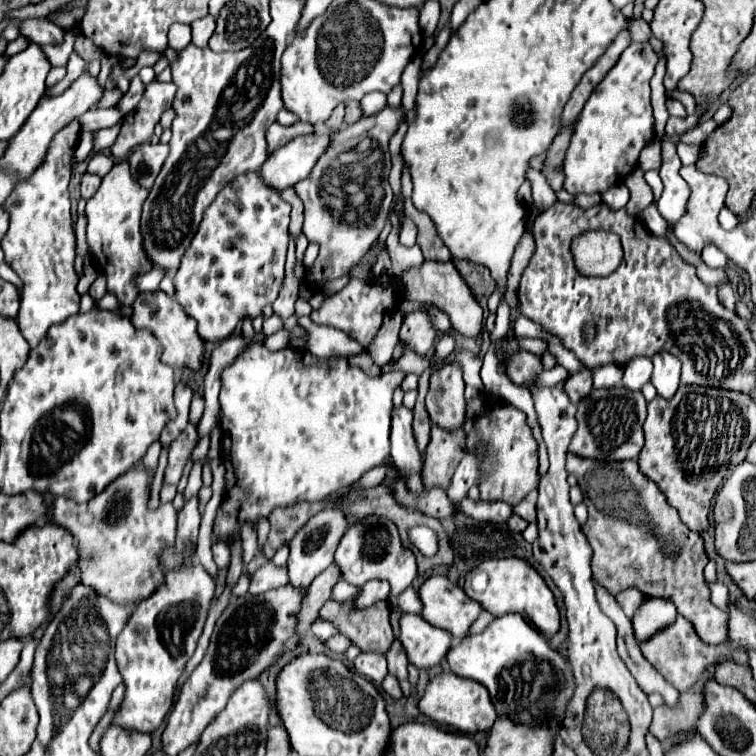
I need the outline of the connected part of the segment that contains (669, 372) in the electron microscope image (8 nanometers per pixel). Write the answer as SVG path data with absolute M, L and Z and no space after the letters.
M661 351L659 355L653 355L653 375L651 375L651 383L657 389L657 395L661 395L663 399L671 399L679 387L679 371L681 371L681 363L679 359L675 359L673 355Z

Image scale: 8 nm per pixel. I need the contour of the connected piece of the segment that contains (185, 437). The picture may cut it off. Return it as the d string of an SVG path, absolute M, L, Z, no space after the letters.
M189 425L169 447L169 459L167 459L167 469L163 475L163 483L167 485L177 485L183 473L183 467L187 463L187 457L191 455L193 447L197 441L197 429Z

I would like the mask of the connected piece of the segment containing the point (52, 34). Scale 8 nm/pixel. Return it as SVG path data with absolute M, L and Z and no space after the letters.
M45 17L23 21L19 31L21 31L21 35L29 37L31 41L45 41L49 45L61 45L63 43L63 29L53 25Z

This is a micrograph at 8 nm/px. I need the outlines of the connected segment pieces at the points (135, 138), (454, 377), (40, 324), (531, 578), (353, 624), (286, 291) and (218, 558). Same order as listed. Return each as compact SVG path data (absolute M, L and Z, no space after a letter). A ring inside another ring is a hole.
M153 81L147 85L139 107L135 107L135 111L125 115L125 123L121 127L121 133L115 141L115 145L111 147L115 157L127 157L129 149L151 139L153 129L159 123L161 115L167 109L171 109L175 91L177 91L175 83Z
M447 365L431 377L427 411L433 423L445 431L455 431L463 423L463 377L461 369Z
M73 119L51 139L45 161L27 179L21 179L1 205L1 209L9 213L9 231L1 241L1 249L5 253L5 263L23 281L19 327L31 347L39 345L51 325L79 311L79 293L75 291L79 277L73 271L75 229L67 189L79 135L81 123Z
M509 557L509 559L489 559L489 561L479 563L479 567L475 567L465 577L465 593L467 593L467 597L471 597L477 603L481 603L483 609L487 609L493 617L501 617L505 613L519 613L539 633L543 633L547 637L555 635L557 629L559 629L559 609L555 605L553 593L545 585L543 577L523 559ZM477 573L485 573L487 575L487 589L483 589L483 591L475 591L473 589L473 577Z
M329 599L323 607L319 617L331 621L339 633L347 635L353 645L361 651L373 651L385 655L395 641L391 623L389 623L389 607L385 601L375 603L367 611L351 613L347 603L339 603Z
M290 235L285 265L285 281L282 283L277 301L273 303L275 313L279 313L279 317L283 317L283 319L287 319L287 317L293 315L293 305L295 305L295 301L297 301L297 285L299 285L299 283L297 283L297 277L295 277L294 273L296 262L295 249L295 238Z
M215 541L211 549L213 549L213 559L215 559L217 567L225 569L229 565L229 545L223 541Z

